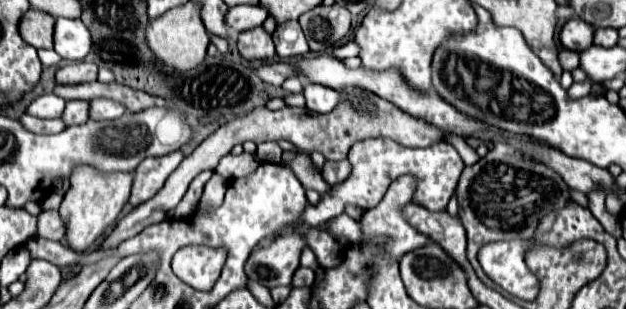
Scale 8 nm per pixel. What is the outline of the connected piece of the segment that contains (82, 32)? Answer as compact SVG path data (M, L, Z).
M57 18L53 32L53 48L63 60L83 60L91 50L91 34L79 18Z

